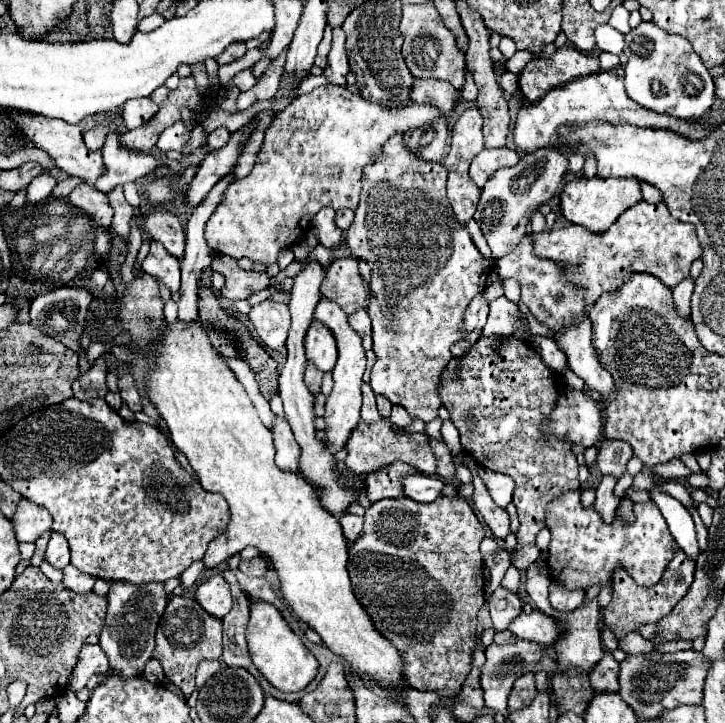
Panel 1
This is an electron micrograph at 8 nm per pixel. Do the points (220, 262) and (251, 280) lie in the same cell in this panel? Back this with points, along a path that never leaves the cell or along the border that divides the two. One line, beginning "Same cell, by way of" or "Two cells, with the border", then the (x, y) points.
Same cell, by way of (234, 275)

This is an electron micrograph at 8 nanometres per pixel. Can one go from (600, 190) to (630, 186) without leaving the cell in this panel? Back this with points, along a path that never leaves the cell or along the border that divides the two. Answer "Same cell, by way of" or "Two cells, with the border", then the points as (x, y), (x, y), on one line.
Same cell, by way of (628, 189)

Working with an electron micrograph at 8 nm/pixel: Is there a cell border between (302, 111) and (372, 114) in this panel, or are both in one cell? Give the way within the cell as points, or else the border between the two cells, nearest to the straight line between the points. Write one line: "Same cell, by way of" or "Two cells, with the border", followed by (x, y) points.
Same cell, by way of (300, 108), (320, 106), (335, 112)

